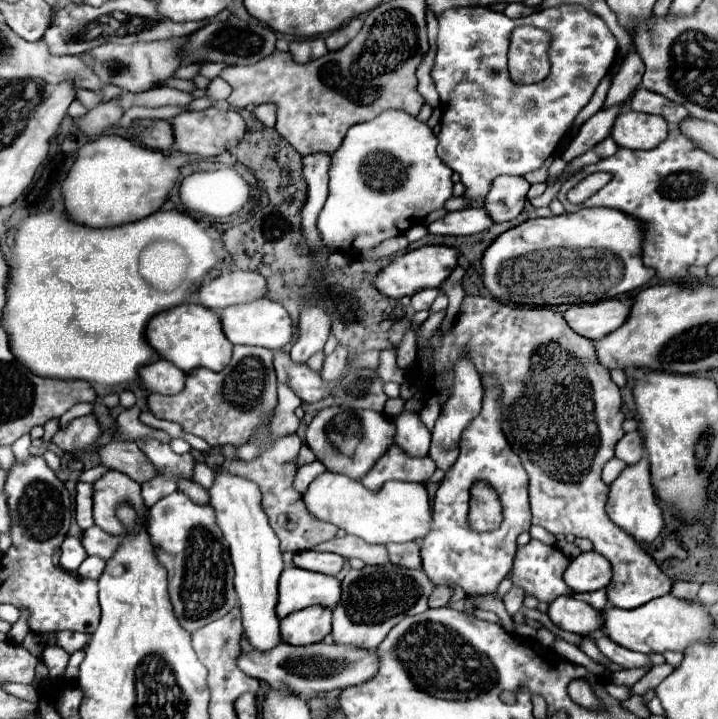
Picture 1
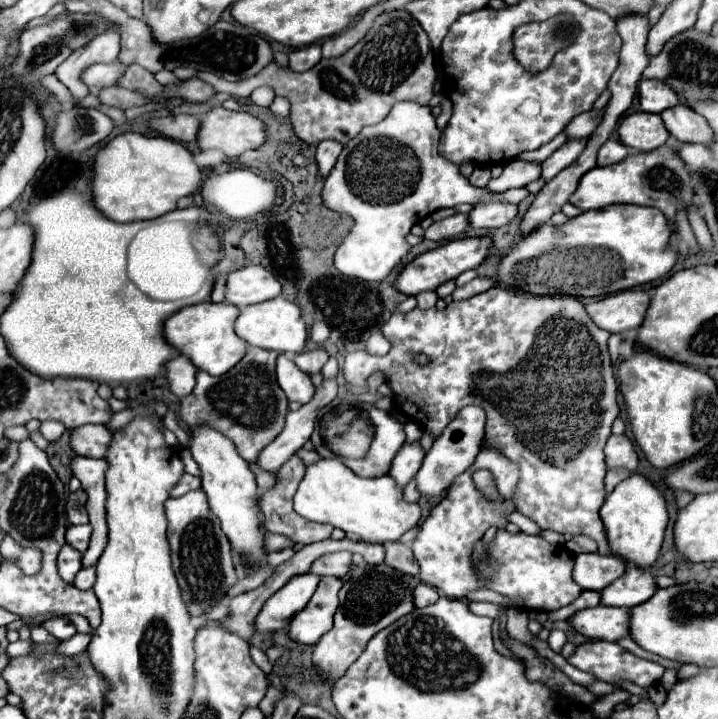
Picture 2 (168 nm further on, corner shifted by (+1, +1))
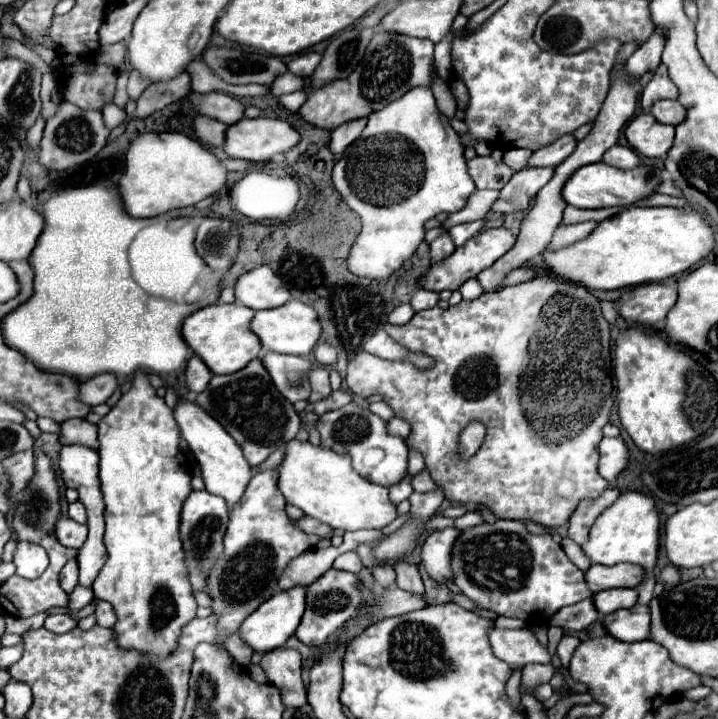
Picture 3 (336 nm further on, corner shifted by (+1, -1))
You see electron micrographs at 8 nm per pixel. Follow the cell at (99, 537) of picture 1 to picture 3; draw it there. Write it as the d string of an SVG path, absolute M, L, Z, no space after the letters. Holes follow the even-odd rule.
M60 516L60 518L58 518L56 538L60 540L60 544L78 550L78 548L82 548L82 544L86 542L86 536L88 536L86 524L72 522L68 516Z

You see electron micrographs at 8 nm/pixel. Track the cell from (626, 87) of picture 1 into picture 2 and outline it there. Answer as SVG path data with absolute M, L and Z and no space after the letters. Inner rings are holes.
M602 110L600 112L584 112L578 114L566 128L564 134L568 140L580 140L580 138L588 138L592 134L592 130L598 126L602 118Z

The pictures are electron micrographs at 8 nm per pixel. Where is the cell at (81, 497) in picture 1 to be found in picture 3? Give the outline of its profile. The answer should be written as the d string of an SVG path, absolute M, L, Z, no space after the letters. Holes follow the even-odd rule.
M80 500L72 502L72 504L68 506L68 516L70 516L72 520L80 522L80 524L86 524L86 508L84 508L84 504L82 504Z

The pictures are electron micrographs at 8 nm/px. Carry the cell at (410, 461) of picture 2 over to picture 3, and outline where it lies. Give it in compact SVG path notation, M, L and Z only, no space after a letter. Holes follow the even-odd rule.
M404 476L404 480L400 480L400 484L394 484L390 488L390 500L394 504L400 504L402 500L406 500L412 494L412 484L410 484L410 476Z

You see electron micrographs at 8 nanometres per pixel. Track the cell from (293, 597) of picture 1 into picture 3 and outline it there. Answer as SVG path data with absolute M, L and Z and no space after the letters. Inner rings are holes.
M294 586L286 592L276 592L276 596L268 598L252 616L244 620L240 626L240 636L242 640L254 650L254 652L270 652L280 646L296 632L296 626L300 624L300 618L304 614L304 602L306 602L306 588L304 586Z

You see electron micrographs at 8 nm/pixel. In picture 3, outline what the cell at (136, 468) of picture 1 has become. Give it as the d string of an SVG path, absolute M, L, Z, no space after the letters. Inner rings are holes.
M68 420L60 424L60 442L64 446L80 444L98 450L98 426L88 420Z

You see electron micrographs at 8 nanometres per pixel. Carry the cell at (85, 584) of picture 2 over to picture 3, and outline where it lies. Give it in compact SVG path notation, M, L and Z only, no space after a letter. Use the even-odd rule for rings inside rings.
M78 584L78 586L74 588L74 592L70 594L70 604L68 604L68 610L76 612L76 610L80 610L80 608L88 606L92 600L94 600L92 590L90 590L90 588L84 588L84 586L80 586L80 584Z

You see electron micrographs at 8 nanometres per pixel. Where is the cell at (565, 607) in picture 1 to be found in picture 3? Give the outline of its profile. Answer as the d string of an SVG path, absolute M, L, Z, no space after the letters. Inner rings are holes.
M636 604L632 608L612 612L602 618L606 634L614 636L620 642L638 642L646 640L650 634L650 614L648 606Z

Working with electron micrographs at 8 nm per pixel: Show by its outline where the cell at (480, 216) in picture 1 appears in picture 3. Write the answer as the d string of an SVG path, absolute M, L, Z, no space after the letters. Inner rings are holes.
M444 232L444 234L440 234L432 244L430 244L430 254L432 254L432 262L436 262L436 260L444 260L444 258L448 258L452 252L454 252L454 242L452 242L452 238L450 238L450 234L448 232Z

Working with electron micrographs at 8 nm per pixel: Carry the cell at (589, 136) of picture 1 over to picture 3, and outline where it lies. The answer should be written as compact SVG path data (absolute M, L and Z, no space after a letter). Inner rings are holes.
M526 168L514 172L508 184L500 190L500 198L494 202L492 212L516 212L528 208L530 200L538 194L538 190L550 182L554 176L554 168Z

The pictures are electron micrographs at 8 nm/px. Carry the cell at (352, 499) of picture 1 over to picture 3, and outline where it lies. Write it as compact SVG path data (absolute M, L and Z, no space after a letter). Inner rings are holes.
M288 442L286 458L278 466L278 488L284 498L298 506L306 516L312 516L340 530L382 530L398 518L396 506L388 498L388 488L362 478L350 464L348 456L336 454L310 442Z

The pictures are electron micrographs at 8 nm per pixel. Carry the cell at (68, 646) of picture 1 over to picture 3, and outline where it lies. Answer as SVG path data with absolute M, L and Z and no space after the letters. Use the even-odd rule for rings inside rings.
M58 614L58 616L48 616L44 628L50 630L50 632L54 632L54 634L66 634L66 632L70 632L72 628L76 628L76 624L78 624L78 622L72 620L70 616Z

